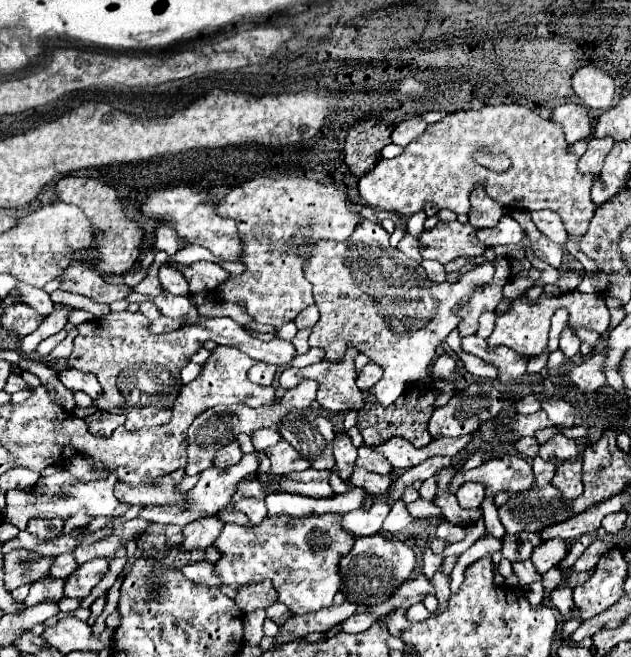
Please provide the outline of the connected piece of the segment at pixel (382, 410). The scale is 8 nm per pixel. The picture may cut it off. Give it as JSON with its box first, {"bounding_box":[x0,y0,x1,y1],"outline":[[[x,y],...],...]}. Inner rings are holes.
{"bounding_box":[357,386,435,446],"outline":[[[411,386],[389,406],[381,406],[375,402],[373,396],[367,396],[365,406],[359,410],[359,416],[357,416],[357,428],[363,434],[364,444],[375,446],[393,436],[403,436],[415,446],[427,446],[433,440],[427,432],[427,420],[431,418],[431,412],[433,412],[433,400],[435,400],[433,390],[423,386]]]}

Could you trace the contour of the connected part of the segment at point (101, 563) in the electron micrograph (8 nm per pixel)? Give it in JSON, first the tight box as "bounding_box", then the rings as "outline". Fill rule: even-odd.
{"bounding_box":[65,558,109,598],"outline":[[[95,558],[89,560],[87,564],[81,564],[65,584],[65,596],[79,596],[85,598],[93,590],[95,584],[101,582],[103,574],[109,570],[109,560],[107,558]]]}

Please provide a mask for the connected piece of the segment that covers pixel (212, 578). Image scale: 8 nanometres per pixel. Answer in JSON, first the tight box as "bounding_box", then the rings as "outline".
{"bounding_box":[181,562,221,586],"outline":[[[199,562],[199,564],[185,564],[181,572],[197,584],[207,584],[207,586],[221,586],[221,580],[213,574],[213,564],[209,562]]]}

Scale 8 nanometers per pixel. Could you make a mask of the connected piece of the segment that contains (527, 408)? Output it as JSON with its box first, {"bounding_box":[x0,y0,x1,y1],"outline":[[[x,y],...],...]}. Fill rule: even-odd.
{"bounding_box":[515,395,540,415],"outline":[[[526,395],[520,399],[515,411],[518,414],[529,415],[537,412],[540,409],[540,401],[534,395]]]}

